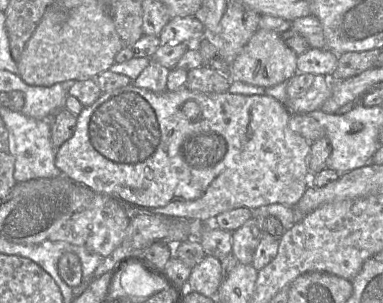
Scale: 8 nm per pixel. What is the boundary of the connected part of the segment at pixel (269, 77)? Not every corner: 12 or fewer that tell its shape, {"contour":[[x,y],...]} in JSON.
{"contour":[[259,28],[229,78],[268,88],[297,72],[297,54]]}

